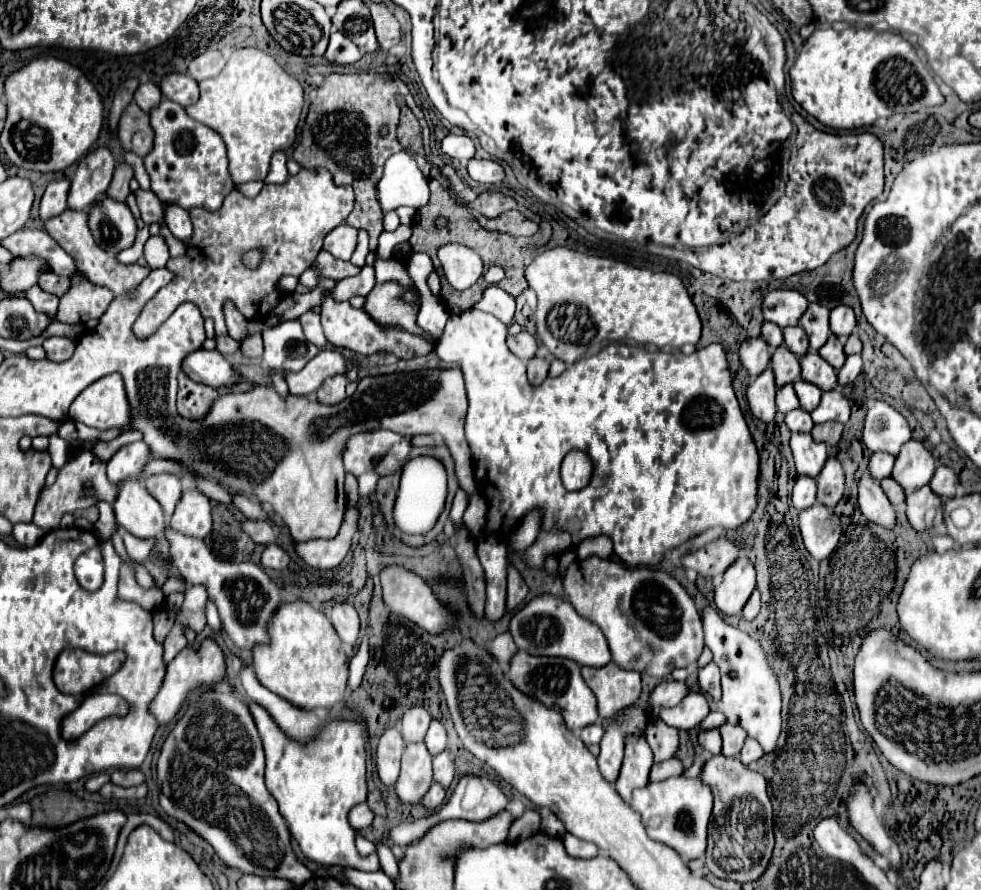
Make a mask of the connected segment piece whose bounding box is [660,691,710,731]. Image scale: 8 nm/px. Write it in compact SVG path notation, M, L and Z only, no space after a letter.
M690 691L676 707L662 709L660 719L676 729L692 729L708 715L708 701L702 693Z

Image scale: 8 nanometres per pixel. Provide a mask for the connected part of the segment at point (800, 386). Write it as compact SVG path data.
M796 379L796 381L794 381L794 391L796 391L798 399L800 399L802 409L812 411L812 409L816 409L816 407L818 407L822 391L820 391L816 385L812 385L812 383L804 381L804 379Z

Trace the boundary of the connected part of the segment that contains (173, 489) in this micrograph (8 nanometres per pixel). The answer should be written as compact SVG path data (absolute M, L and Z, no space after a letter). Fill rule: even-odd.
M158 473L158 475L152 475L146 479L146 489L162 505L164 517L166 517L166 521L170 521L170 517L176 509L176 503L182 497L180 479L172 473Z

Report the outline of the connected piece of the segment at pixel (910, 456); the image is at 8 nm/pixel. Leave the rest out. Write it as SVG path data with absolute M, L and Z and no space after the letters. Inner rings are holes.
M912 439L902 445L892 469L892 479L898 481L904 493L912 493L922 485L928 485L934 469L936 463L930 451L920 441Z

